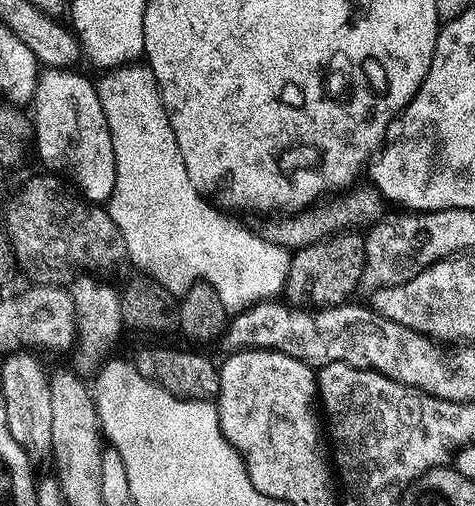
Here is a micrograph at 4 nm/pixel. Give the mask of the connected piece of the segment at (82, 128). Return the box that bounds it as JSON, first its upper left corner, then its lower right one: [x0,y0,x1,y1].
[33,67,117,202]

